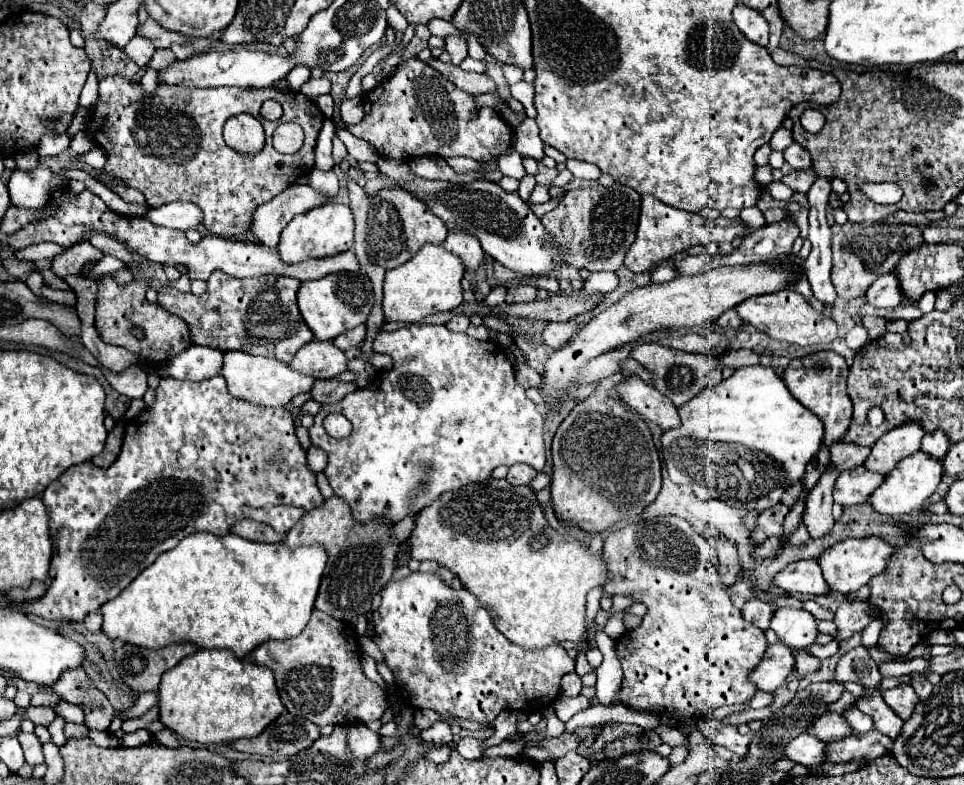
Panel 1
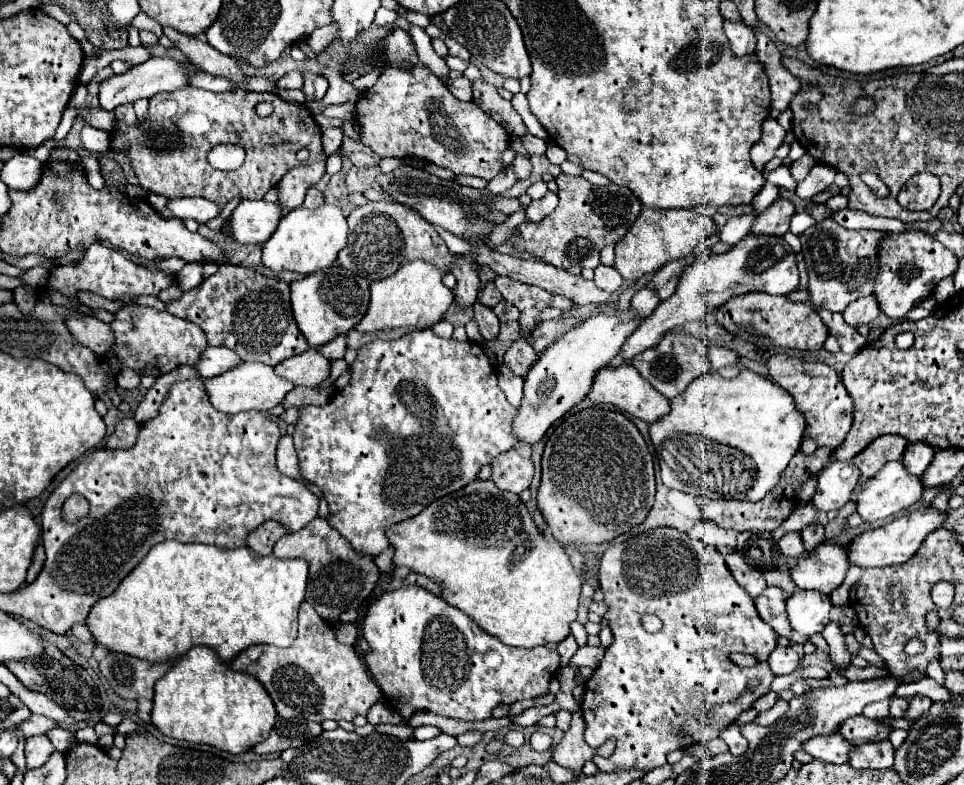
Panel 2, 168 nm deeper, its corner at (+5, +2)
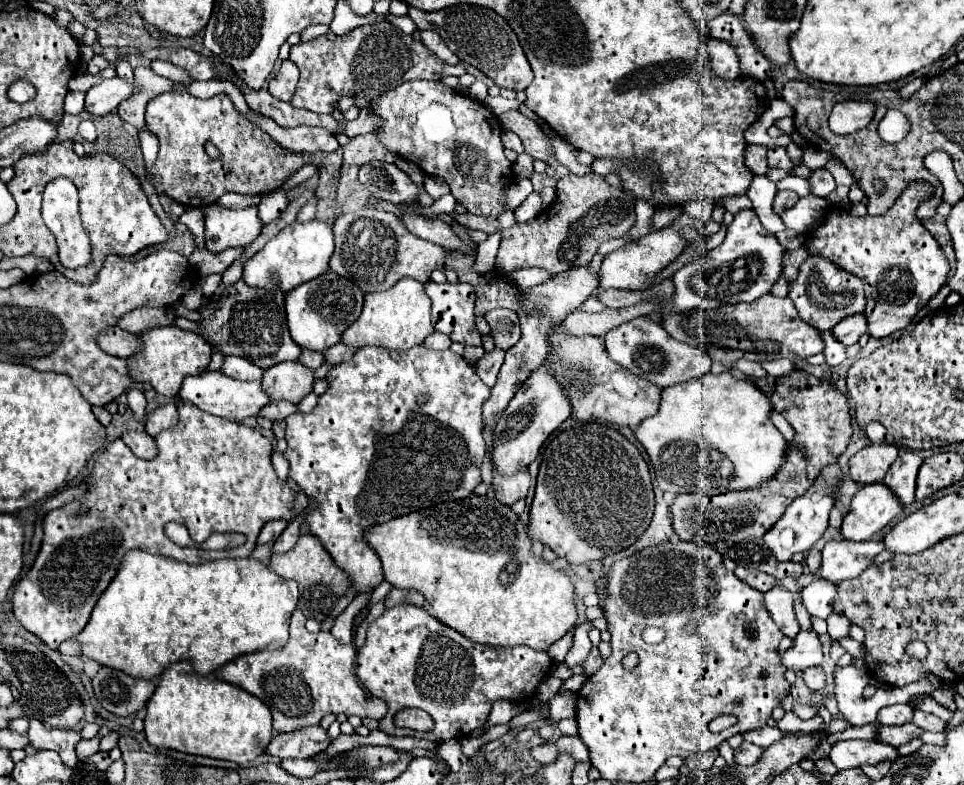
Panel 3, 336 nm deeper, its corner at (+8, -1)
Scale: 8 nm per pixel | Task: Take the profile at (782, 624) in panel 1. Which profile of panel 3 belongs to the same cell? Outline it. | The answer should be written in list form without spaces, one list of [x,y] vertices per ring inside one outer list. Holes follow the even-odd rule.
[[[814,578],[810,586],[800,590],[810,616],[818,616],[818,618],[828,618],[832,614],[834,592],[836,592],[836,584],[826,582],[822,578]]]

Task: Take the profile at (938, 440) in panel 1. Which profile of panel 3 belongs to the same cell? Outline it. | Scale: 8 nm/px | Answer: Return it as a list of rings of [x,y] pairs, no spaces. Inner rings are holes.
[[[906,450],[906,452],[900,452],[896,462],[886,472],[884,484],[890,486],[890,490],[894,492],[898,502],[902,502],[902,506],[910,506],[914,502],[916,474],[920,464],[922,464],[922,458],[916,452]]]

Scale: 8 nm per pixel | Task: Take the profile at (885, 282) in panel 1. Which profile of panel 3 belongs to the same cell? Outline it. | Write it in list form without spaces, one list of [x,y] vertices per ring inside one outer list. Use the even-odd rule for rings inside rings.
[[[862,314],[850,316],[850,318],[842,320],[840,324],[836,324],[836,326],[832,328],[834,338],[836,338],[838,342],[842,342],[846,348],[852,346],[852,344],[856,344],[858,338],[860,338],[862,334],[866,334],[866,332],[868,332],[868,324],[866,324],[866,320],[864,320]]]

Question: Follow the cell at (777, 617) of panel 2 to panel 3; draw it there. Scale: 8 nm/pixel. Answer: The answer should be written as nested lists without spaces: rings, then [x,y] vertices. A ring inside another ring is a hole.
[[[782,586],[772,588],[770,592],[764,594],[764,604],[772,616],[772,620],[782,626],[784,636],[794,638],[800,632],[800,624],[794,614],[794,596]]]

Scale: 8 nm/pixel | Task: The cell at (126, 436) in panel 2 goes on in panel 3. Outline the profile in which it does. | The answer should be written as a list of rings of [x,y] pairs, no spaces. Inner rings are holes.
[[[126,432],[122,436],[124,444],[128,448],[132,448],[134,454],[138,454],[140,458],[148,458],[152,460],[154,456],[158,456],[158,446],[154,444],[154,438],[148,436],[146,432]]]

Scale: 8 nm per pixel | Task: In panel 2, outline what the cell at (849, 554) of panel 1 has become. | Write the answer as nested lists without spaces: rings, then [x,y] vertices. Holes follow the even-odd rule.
[[[929,507],[905,513],[901,517],[897,517],[895,521],[881,525],[877,529],[869,529],[863,531],[861,535],[853,537],[851,543],[845,547],[847,549],[847,557],[851,565],[857,565],[861,569],[869,569],[869,567],[889,567],[889,565],[897,565],[897,563],[905,563],[913,557],[913,553],[919,549],[921,541],[937,527],[941,527],[945,521],[945,511],[935,511]]]

